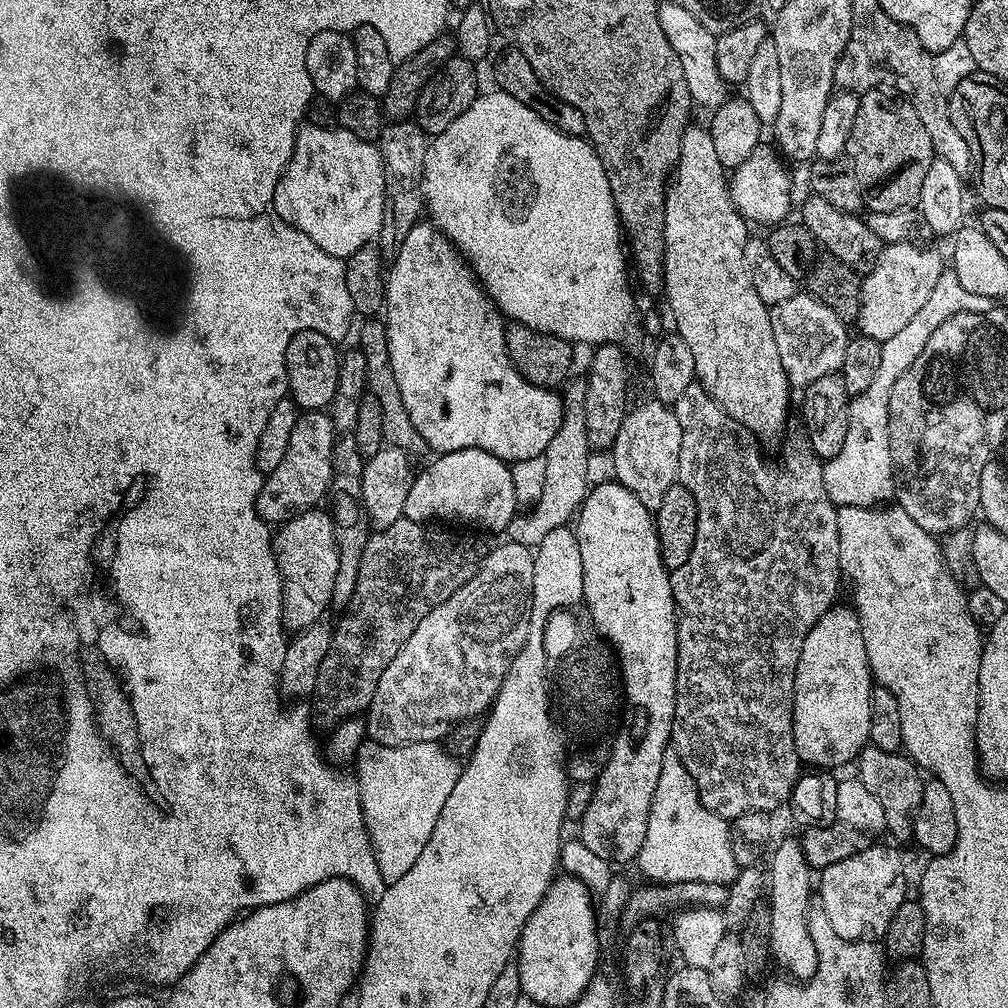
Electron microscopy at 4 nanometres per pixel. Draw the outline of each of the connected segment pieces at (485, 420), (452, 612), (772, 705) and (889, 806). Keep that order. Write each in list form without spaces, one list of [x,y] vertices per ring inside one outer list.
[[[417,222],[410,234],[406,234],[402,250],[398,250],[386,272],[383,311],[390,366],[398,381],[406,414],[410,414],[410,422],[414,422],[418,434],[422,434],[433,453],[481,448],[505,462],[543,456],[546,446],[550,446],[550,438],[554,438],[558,426],[562,426],[561,393],[534,386],[518,374],[506,350],[505,317],[477,280],[471,264],[435,224]]]
[[[503,542],[480,561],[480,569],[446,602],[434,606],[422,622],[406,638],[406,646],[394,654],[390,666],[382,670],[374,698],[366,709],[367,735],[386,746],[402,746],[420,741],[439,741],[455,729],[457,724],[471,721],[472,716],[483,717],[500,693],[512,659],[524,648],[530,630],[532,595],[534,594],[533,549]]]
[[[693,382],[690,386],[686,386],[686,390],[682,390],[682,398],[678,398],[674,405],[674,411],[678,418],[678,426],[682,426],[682,454],[678,454],[678,474],[677,481],[686,486],[686,490],[690,490],[690,494],[694,494],[694,502],[698,506],[698,530],[694,534],[694,550],[690,550],[690,558],[686,558],[686,562],[682,562],[682,566],[671,569],[672,577],[672,593],[674,594],[674,602],[676,603],[676,637],[678,638],[678,662],[676,663],[676,710],[674,718],[670,721],[670,744],[678,754],[678,758],[682,758],[682,766],[686,766],[686,770],[690,770],[690,778],[694,778],[694,786],[700,795],[700,801],[706,806],[706,810],[710,810],[714,814],[718,814],[722,819],[731,822],[734,818],[738,818],[747,812],[766,812],[775,813],[775,808],[780,808],[789,803],[792,799],[792,791],[797,780],[802,775],[802,761],[798,750],[794,746],[794,726],[792,719],[794,718],[794,674],[798,670],[798,654],[802,650],[802,642],[806,642],[806,634],[810,634],[810,630],[814,626],[814,622],[818,622],[818,618],[822,618],[822,614],[826,614],[826,610],[830,610],[837,603],[836,591],[840,588],[840,580],[842,581],[842,573],[840,571],[840,543],[838,542],[838,518],[836,517],[836,505],[830,502],[830,498],[826,494],[826,482],[822,482],[822,470],[824,465],[820,457],[814,454],[811,442],[808,441],[807,435],[792,436],[784,444],[784,457],[777,464],[771,464],[770,461],[764,460],[764,456],[760,453],[761,441],[753,436],[750,430],[746,430],[746,426],[742,426],[738,422],[734,422],[734,418],[730,418],[730,414],[726,414],[726,410],[722,410],[722,406],[718,406],[718,402],[714,402],[710,398],[710,394],[698,382]]]
[[[866,746],[861,750],[854,761],[855,775],[882,802],[882,814],[886,814],[884,823],[887,835],[892,835],[896,840],[913,839],[912,817],[916,814],[916,808],[922,802],[922,790],[925,777],[921,769],[907,755],[900,752],[887,752],[877,748]]]

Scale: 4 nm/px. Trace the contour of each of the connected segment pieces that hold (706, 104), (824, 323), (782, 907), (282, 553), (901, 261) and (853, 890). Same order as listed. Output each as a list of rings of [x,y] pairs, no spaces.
[[[671,2],[660,4],[658,22],[662,26],[662,34],[666,34],[666,42],[674,46],[674,54],[678,54],[678,62],[682,62],[682,74],[686,74],[686,86],[690,90],[693,105],[700,104],[707,110],[715,110],[729,99],[730,85],[720,73],[718,58],[716,57],[716,36],[690,10],[682,6],[674,6]]]
[[[797,294],[794,298],[786,298],[786,302],[778,302],[770,308],[770,326],[774,330],[774,342],[778,342],[778,354],[782,358],[782,366],[788,375],[789,385],[793,389],[803,390],[810,382],[818,382],[818,378],[826,378],[826,374],[839,372],[842,358],[846,358],[846,346],[850,339],[849,325],[813,296]]]
[[[799,839],[784,840],[778,844],[771,849],[772,865],[766,868],[766,892],[772,905],[770,956],[792,975],[789,977],[793,981],[803,982],[815,974],[818,966],[818,954],[814,950],[814,938],[808,922],[808,899],[814,896],[814,872],[802,854]]]
[[[319,507],[298,514],[275,529],[272,549],[284,585],[284,623],[299,630],[321,619],[332,604],[334,578],[338,578],[337,525]]]
[[[920,242],[887,244],[878,254],[878,262],[863,277],[860,286],[860,309],[854,321],[859,335],[883,342],[903,330],[918,314],[918,310],[934,290],[938,278],[946,270],[946,260],[932,248],[923,248]]]
[[[873,843],[858,854],[850,854],[850,858],[842,858],[842,862],[823,868],[818,876],[818,900],[819,896],[819,907],[826,918],[830,918],[830,926],[834,926],[838,938],[845,942],[875,941],[883,937],[890,926],[890,918],[894,918],[898,906],[902,906],[906,898],[904,864],[894,849]]]

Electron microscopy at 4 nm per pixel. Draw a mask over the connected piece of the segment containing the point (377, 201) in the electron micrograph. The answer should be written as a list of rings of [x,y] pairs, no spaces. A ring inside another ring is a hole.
[[[311,122],[297,131],[292,157],[280,176],[272,205],[286,223],[294,226],[297,232],[306,234],[306,238],[314,242],[314,246],[320,248],[325,256],[344,262],[360,247],[375,241],[382,230],[385,202],[384,163],[380,149],[373,141],[358,138],[341,126],[323,128]]]

